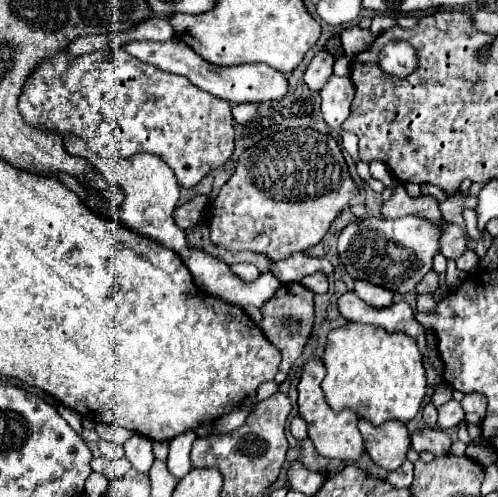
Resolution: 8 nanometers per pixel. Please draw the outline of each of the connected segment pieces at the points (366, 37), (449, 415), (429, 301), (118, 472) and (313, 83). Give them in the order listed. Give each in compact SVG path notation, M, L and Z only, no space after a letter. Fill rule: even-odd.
M352 26L352 28L342 30L340 40L342 40L344 54L348 58L354 58L354 56L358 56L360 52L364 52L364 50L368 50L372 46L374 34L370 30L362 30L360 26Z
M450 400L448 404L438 408L438 428L442 430L450 430L454 426L458 426L464 420L464 410L460 406L460 402Z
M430 293L417 295L416 303L418 312L429 313L436 307L433 294Z
M122 458L122 460L114 460L114 462L110 462L110 464L108 464L108 468L106 468L104 476L106 476L108 480L114 480L114 478L124 476L130 468L132 468L132 466L130 466L130 462L128 462L126 458Z
M320 50L306 66L304 82L312 92L320 92L322 86L328 82L328 78L332 76L332 64L334 64L334 56L326 50Z

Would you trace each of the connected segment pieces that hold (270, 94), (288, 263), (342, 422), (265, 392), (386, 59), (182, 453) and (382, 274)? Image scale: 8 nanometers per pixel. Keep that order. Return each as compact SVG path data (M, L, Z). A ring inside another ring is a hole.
M166 40L166 42L128 42L122 44L122 48L148 64L158 66L160 70L172 72L172 74L180 74L186 76L194 86L222 98L228 100L232 104L260 104L260 102L268 102L268 100L278 100L288 92L288 80L282 72L276 72L274 68L268 68L266 64L240 64L236 68L220 68L216 64L206 62L202 56L198 56L192 48L188 48L188 44L184 44L182 40Z
M296 252L284 260L272 260L270 272L282 282L300 282L304 276L314 272L324 272L326 276L332 272L332 264L326 258L312 258L302 252Z
M310 358L302 366L302 378L298 384L298 408L300 416L308 422L308 438L312 440L316 452L326 458L340 458L340 460L354 460L360 454L364 454L364 440L358 432L358 416L354 412L334 412L322 392L322 380L324 380L324 364L320 358Z
M268 380L268 382L264 382L260 388L258 388L258 392L256 392L256 400L260 402L260 400L266 400L268 396L272 396L272 394L276 394L278 392L278 384L274 382L274 380Z
M406 41L388 43L379 55L382 70L390 76L404 78L416 70L418 56L414 47Z
M184 432L169 441L169 453L167 457L167 467L176 478L182 478L184 474L190 472L190 450L196 440L194 432Z
M402 216L396 220L386 220L386 218L364 218L348 224L340 238L338 238L338 252L340 252L340 262L344 264L346 272L354 280L366 280L370 284L388 288L392 292L400 294L410 294L414 292L416 284L432 270L432 258L440 254L440 234L442 234L442 224L444 222L432 222L422 216Z

